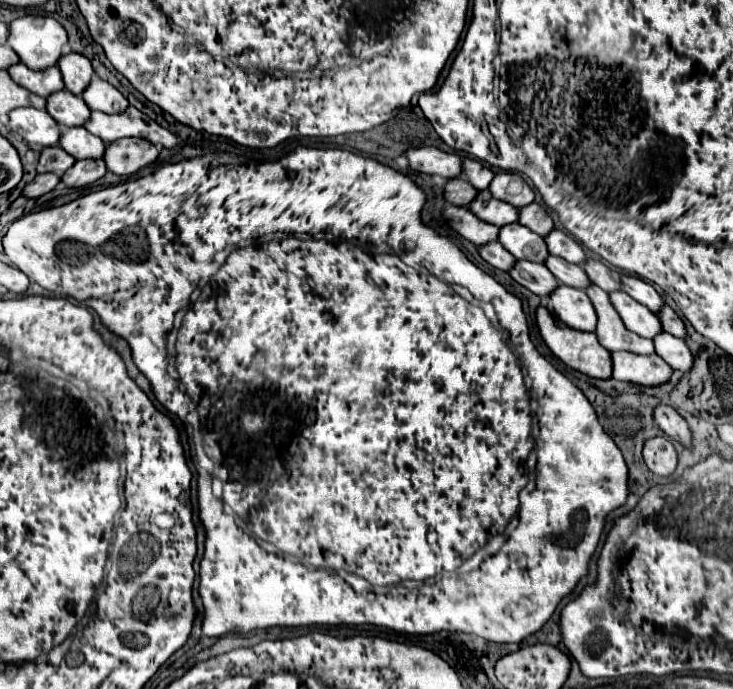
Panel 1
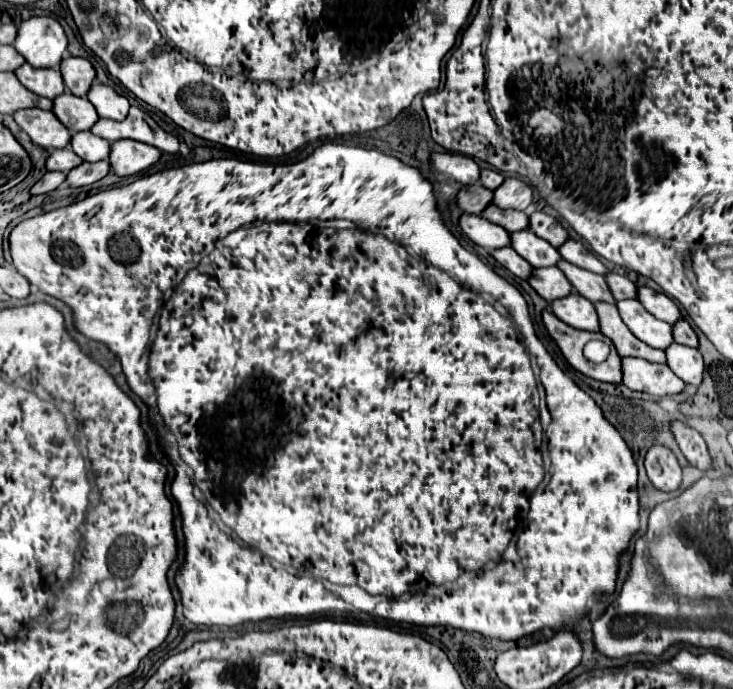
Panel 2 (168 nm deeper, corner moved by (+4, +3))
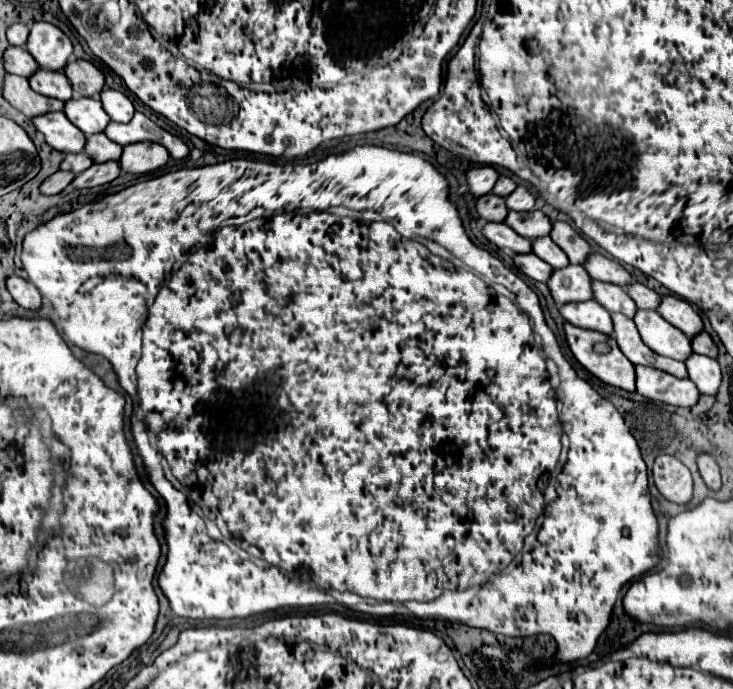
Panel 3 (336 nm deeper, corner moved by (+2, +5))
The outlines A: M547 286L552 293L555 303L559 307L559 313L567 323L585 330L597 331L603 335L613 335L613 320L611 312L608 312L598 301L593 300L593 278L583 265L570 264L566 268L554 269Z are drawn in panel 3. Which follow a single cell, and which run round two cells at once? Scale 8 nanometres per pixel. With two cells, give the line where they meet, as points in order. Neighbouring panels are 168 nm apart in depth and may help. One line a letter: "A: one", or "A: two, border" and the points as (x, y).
A: two, border (592, 300), (571, 301), (563, 303), (559, 307)

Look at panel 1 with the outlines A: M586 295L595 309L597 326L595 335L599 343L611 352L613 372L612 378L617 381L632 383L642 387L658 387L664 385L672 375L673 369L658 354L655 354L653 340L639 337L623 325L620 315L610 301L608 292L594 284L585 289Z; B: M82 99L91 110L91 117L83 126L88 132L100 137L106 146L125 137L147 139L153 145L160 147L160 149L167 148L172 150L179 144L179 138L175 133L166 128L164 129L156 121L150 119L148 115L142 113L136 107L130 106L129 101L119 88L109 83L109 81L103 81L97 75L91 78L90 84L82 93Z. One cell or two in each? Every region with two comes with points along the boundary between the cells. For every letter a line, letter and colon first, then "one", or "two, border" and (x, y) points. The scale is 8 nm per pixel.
A: two, border (611, 352), (628, 350), (638, 354), (654, 354)
B: two, border (129, 106), (122, 112), (112, 114), (104, 113), (100, 110), (91, 111)

